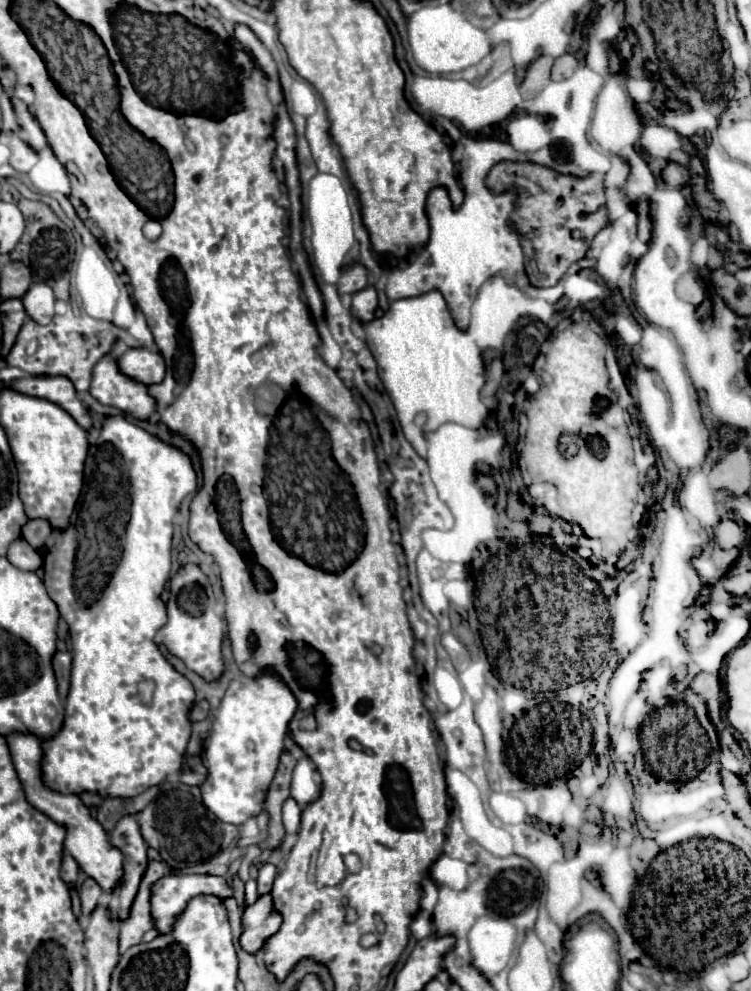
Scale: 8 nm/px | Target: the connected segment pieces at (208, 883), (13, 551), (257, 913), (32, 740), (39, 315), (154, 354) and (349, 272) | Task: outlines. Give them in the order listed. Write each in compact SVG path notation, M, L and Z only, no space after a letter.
M171 873L171 875L165 875L159 881L155 881L151 887L151 919L153 919L155 929L161 935L171 933L177 917L185 911L187 903L197 895L215 895L221 901L225 901L227 897L233 897L233 887L227 883L227 877L209 875L209 873L191 873L191 875Z
M17 539L13 541L13 545L9 545L7 559L13 561L13 565L17 565L23 571L37 571L43 563L43 557L39 555L39 551L33 549L25 539Z
M271 895L259 897L253 905L249 905L243 913L243 935L241 947L249 953L261 951L263 941L275 933L281 923L281 915L273 911Z
M13 733L7 735L7 743L13 755L13 763L15 769L19 773L19 779L23 783L27 801L43 811L45 815L49 815L55 823L65 825L67 827L67 837L65 837L65 851L79 863L79 867L85 871L85 875L93 877L101 889L109 895L113 893L113 889L119 885L119 881L123 879L123 861L121 861L121 851L117 847L113 847L109 843L109 833L103 829L103 825L91 815L89 807L81 801L79 795L75 793L59 793L53 791L45 785L43 781L43 773L41 773L41 761L43 761L43 747L39 743L37 737L27 735L27 733Z
M33 283L25 297L21 297L25 311L39 325L47 325L55 315L55 295L47 283Z
M127 349L119 359L121 371L129 373L135 381L145 381L145 385L161 383L165 377L165 359L159 351L149 349Z
M351 263L349 267L345 267L343 269L343 273L341 273L341 279L339 279L339 283L337 283L337 287L339 287L339 293L343 295L343 293L357 293L357 291L361 291L361 289L365 289L367 287L367 269L361 265L361 263Z

